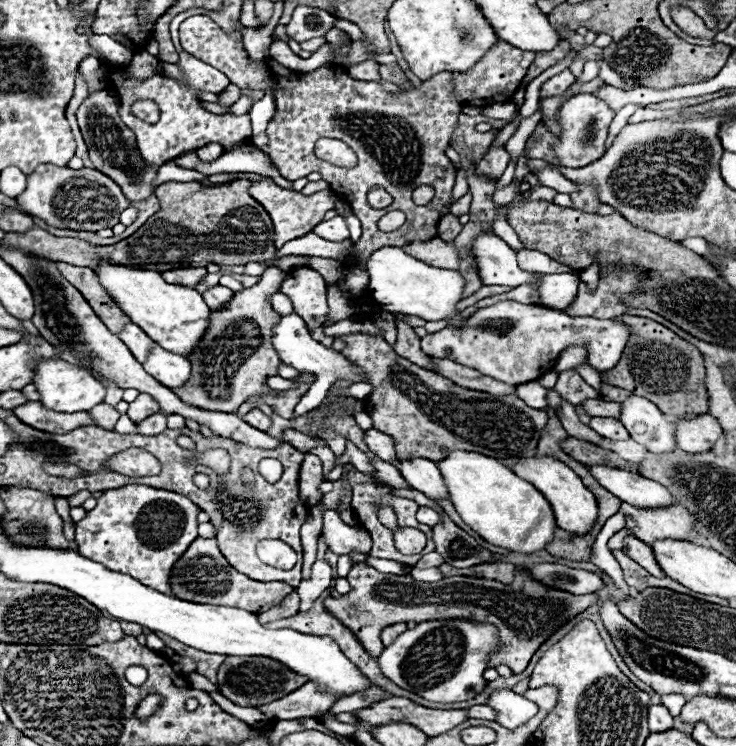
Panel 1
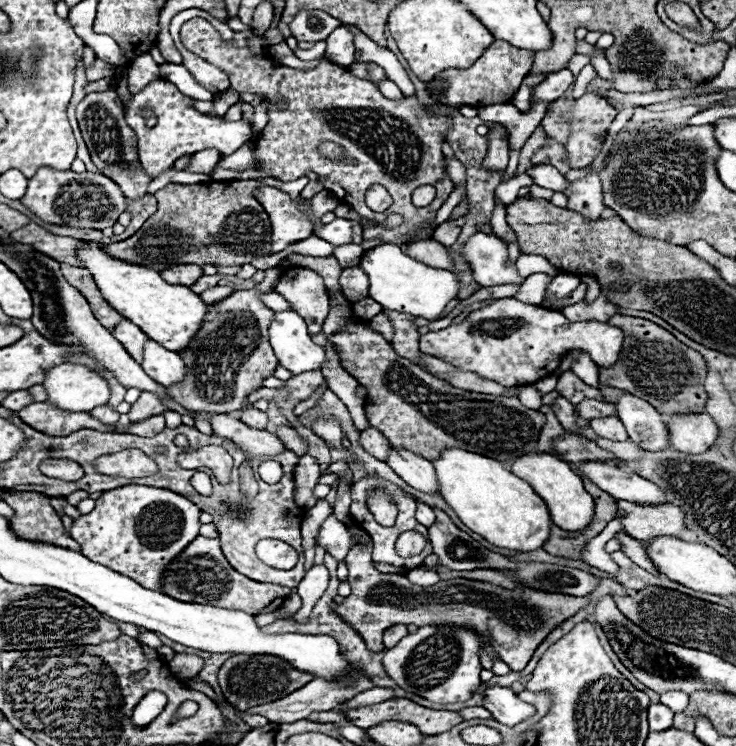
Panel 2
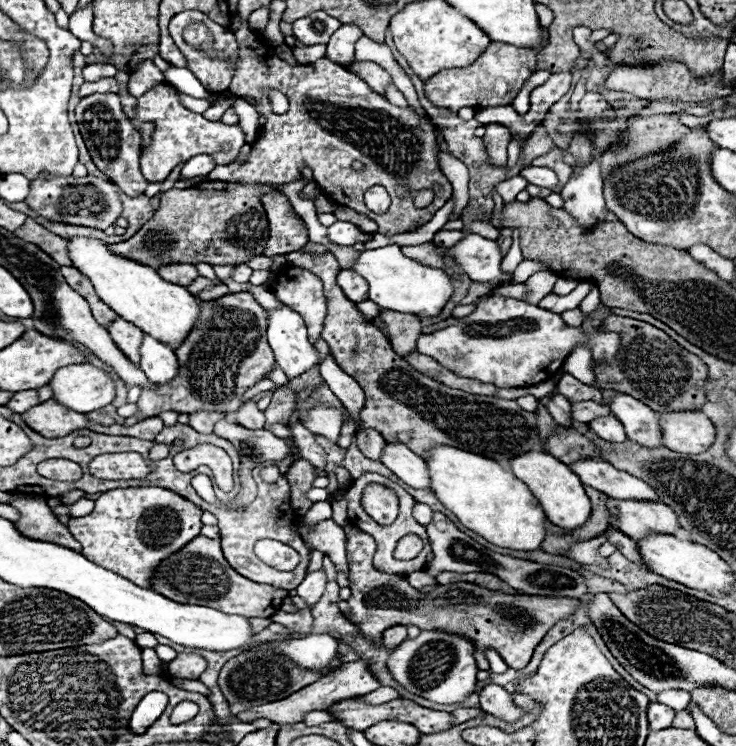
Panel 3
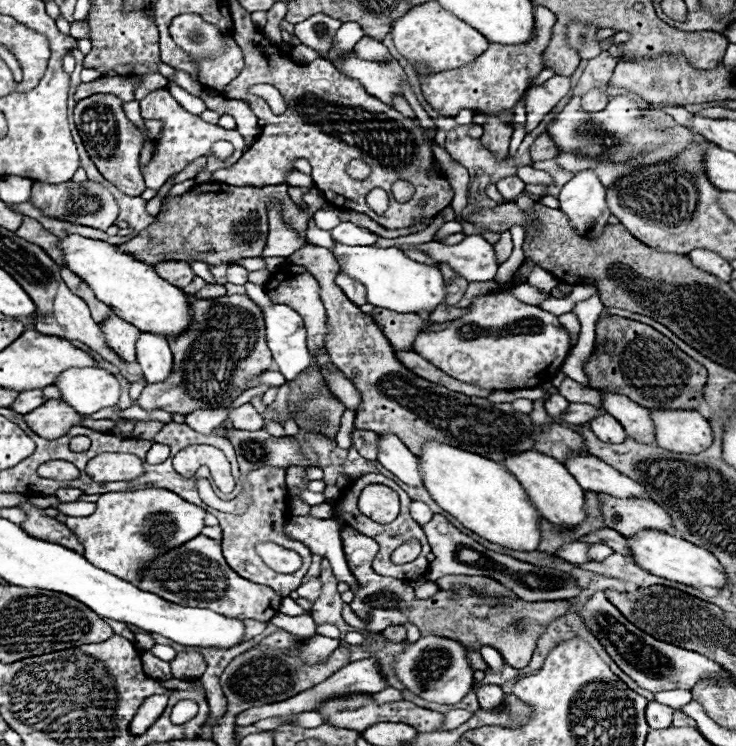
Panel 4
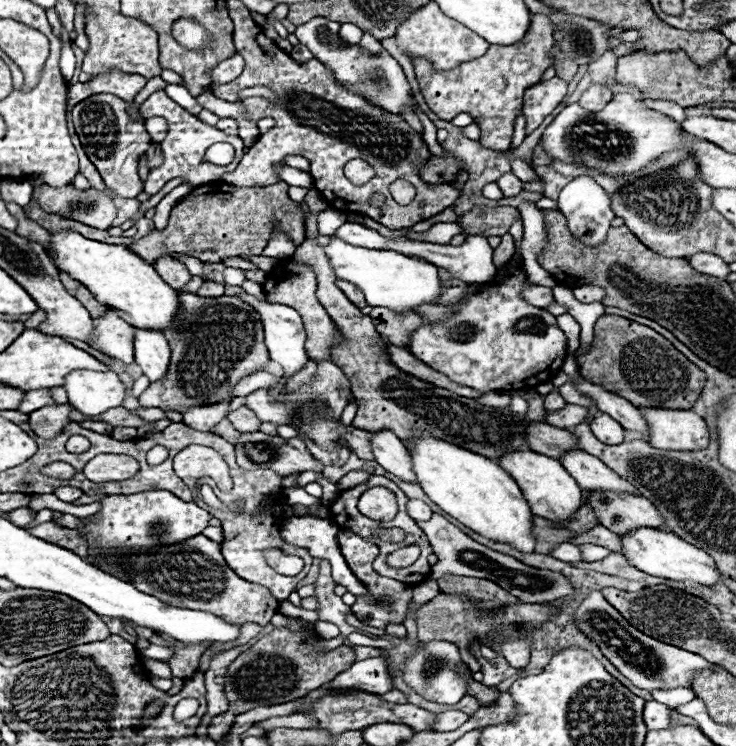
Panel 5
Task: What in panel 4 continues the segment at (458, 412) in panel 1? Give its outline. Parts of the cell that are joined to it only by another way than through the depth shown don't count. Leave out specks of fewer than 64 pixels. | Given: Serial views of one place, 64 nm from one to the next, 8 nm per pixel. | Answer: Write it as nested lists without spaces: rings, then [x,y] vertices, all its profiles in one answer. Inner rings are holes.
[[[306,242],[304,248],[288,256],[288,260],[292,264],[304,266],[320,284],[320,298],[326,306],[330,326],[326,334],[326,350],[332,358],[332,364],[340,372],[344,372],[348,380],[352,380],[352,384],[362,396],[362,404],[356,410],[354,422],[358,430],[372,430],[376,434],[396,434],[412,450],[412,454],[420,454],[422,444],[434,438],[436,442],[444,442],[496,462],[502,462],[506,456],[532,450],[534,424],[528,414],[520,416],[520,412],[516,412],[512,404],[490,404],[486,398],[470,398],[460,392],[452,392],[404,368],[396,360],[392,346],[388,344],[380,328],[374,324],[372,316],[360,312],[360,308],[352,304],[344,296],[344,292],[334,284],[334,278],[340,272],[340,268],[328,248],[320,248]]]

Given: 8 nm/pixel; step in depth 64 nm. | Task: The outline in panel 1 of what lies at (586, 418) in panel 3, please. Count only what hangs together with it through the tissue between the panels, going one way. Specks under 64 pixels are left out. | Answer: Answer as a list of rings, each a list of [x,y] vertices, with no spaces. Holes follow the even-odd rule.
[[[600,398],[584,400],[582,408],[588,416],[600,416],[600,418],[620,418],[620,404],[618,402],[606,402]]]

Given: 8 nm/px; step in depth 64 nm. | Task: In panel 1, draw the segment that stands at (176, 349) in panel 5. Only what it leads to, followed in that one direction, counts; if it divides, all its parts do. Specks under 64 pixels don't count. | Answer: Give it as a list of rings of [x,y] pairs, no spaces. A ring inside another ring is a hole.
[[[276,266],[266,268],[256,286],[236,292],[226,306],[222,306],[220,310],[214,310],[210,314],[210,324],[208,324],[202,340],[196,344],[196,348],[188,356],[188,362],[192,364],[190,380],[182,388],[174,390],[176,396],[180,396],[180,400],[184,400],[186,404],[196,404],[196,408],[212,408],[218,412],[236,412],[240,408],[240,404],[244,404],[250,396],[258,396],[258,394],[270,390],[266,386],[266,378],[276,376],[278,374],[276,370],[282,362],[272,348],[272,328],[280,322],[280,316],[272,310],[268,298],[274,292],[278,292],[278,286],[282,284],[284,274],[286,272]],[[140,394],[140,396],[130,404],[130,408],[128,408],[130,420],[137,424],[142,422],[146,416],[156,414],[156,412],[160,412],[160,406],[158,406],[158,402],[156,402],[152,396],[148,396],[148,394]]]

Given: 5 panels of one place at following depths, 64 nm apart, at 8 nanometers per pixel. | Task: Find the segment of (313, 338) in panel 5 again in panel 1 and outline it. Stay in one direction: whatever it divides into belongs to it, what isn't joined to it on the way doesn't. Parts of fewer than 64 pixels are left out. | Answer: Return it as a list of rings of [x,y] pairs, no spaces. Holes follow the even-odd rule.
[[[292,268],[288,270],[284,282],[280,284],[280,292],[284,292],[294,306],[294,312],[304,318],[308,330],[320,328],[328,316],[326,304],[326,282],[312,268]],[[300,272],[312,274],[300,274]]]

